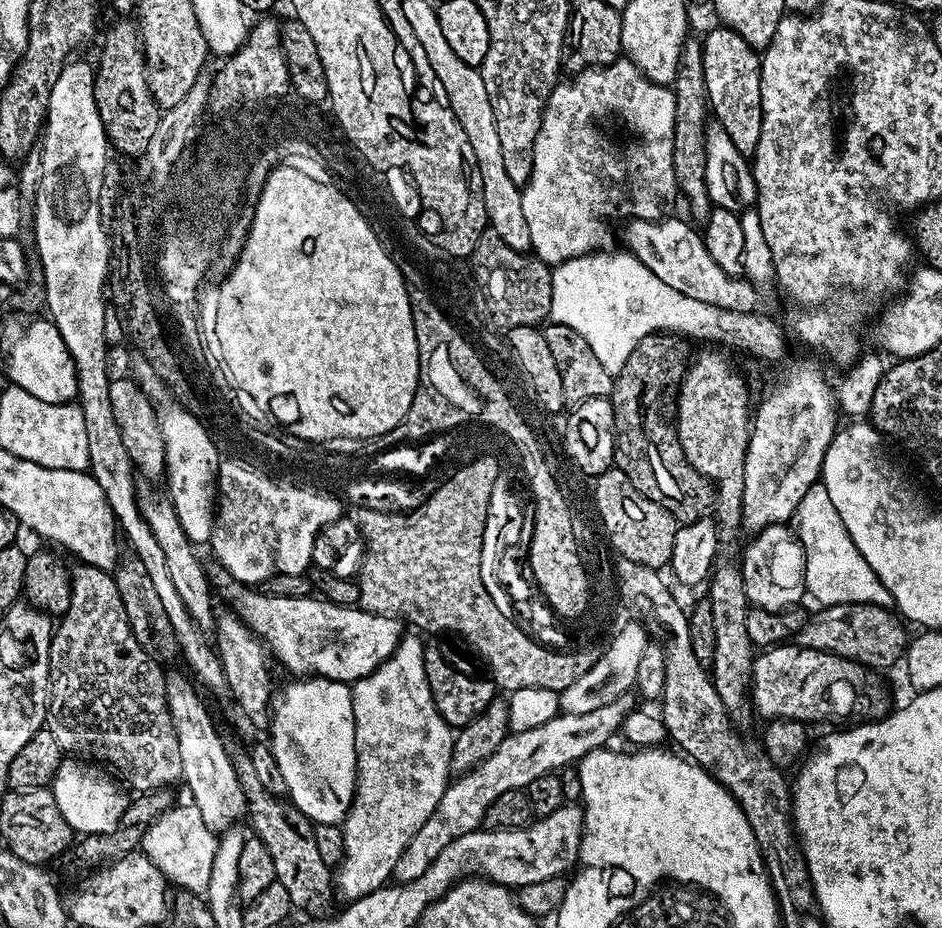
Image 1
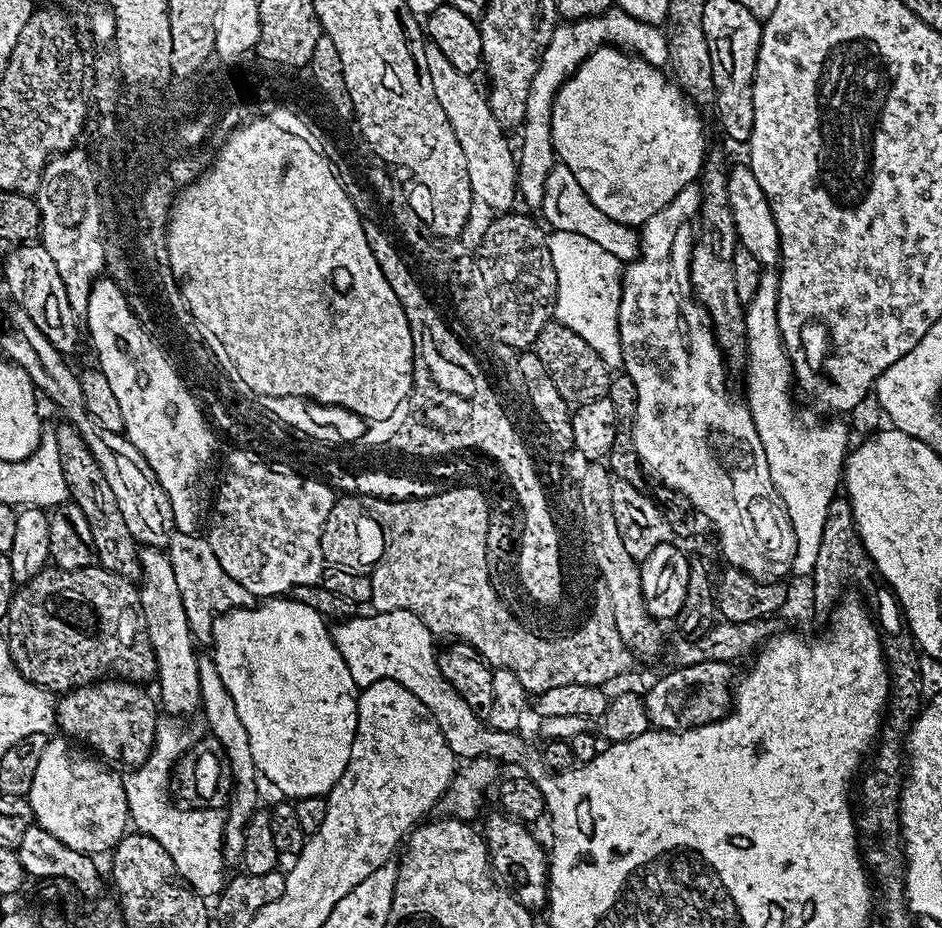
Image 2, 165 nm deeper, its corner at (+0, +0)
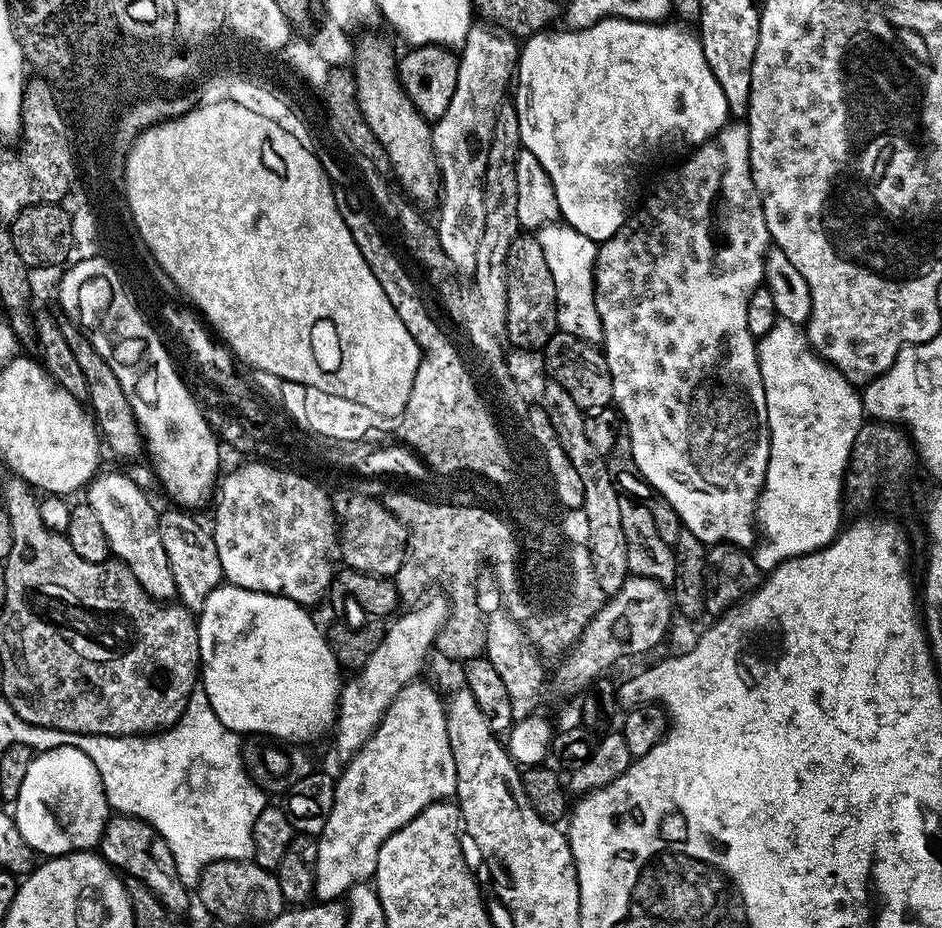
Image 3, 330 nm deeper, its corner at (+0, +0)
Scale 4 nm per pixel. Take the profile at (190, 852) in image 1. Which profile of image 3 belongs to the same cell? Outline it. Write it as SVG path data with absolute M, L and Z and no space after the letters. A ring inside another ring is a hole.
M177 722L156 730L139 729L131 738L103 741L102 790L113 813L145 820L170 846L176 875L186 886L194 886L207 864L215 860L252 860L252 827L266 807L266 794L244 769L242 740L237 733L215 722L184 724Z

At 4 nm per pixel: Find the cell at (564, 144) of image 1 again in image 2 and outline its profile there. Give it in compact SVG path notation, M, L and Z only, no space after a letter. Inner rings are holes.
M615 6L603 12L601 16L588 16L585 20L557 23L540 59L538 74L534 74L534 82L530 82L530 98L526 98L526 114L522 125L524 145L518 148L518 196L534 210L541 207L544 184L547 182L548 172L554 165L552 102L556 98L556 92L587 56L609 46L644 60L647 64L664 66L668 63L668 43L663 31L657 25L646 24Z

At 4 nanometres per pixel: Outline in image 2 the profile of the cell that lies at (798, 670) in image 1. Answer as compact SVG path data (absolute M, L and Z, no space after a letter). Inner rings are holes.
M706 661L698 662L697 665L673 667L672 672L658 677L649 686L648 693L643 693L642 696L649 725L661 732L684 732L687 728L697 728L703 724L713 724L715 720L724 719L734 704L734 676L732 680L732 669L734 668L731 663Z

